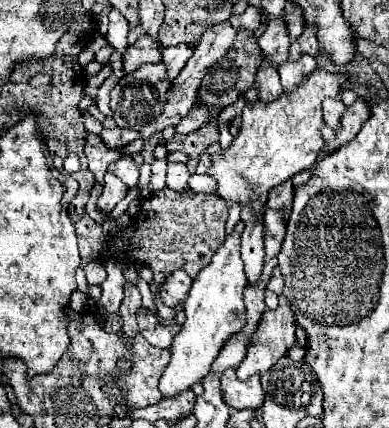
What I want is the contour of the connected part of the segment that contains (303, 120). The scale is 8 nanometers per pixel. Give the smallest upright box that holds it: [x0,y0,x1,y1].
[208,70,348,220]

